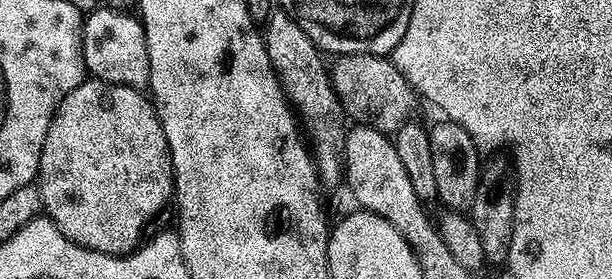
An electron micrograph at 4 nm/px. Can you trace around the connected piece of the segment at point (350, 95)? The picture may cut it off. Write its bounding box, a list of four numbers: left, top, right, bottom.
[329,53,413,135]

